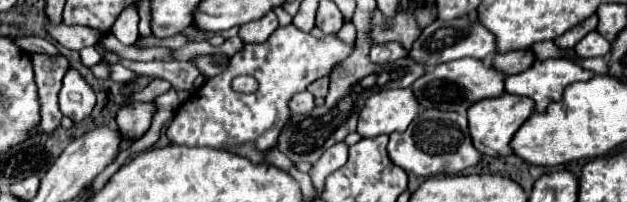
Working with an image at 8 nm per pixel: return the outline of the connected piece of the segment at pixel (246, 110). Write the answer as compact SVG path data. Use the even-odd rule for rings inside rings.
M293 24L279 26L279 30L267 42L245 44L245 48L231 58L225 72L221 72L215 78L209 78L187 102L183 102L179 110L175 112L171 126L167 128L167 138L173 144L185 144L185 146L211 146L211 148L229 148L229 150L245 146L247 150L249 148L261 150L261 152L269 150L271 146L277 144L277 134L281 130L281 124L285 124L285 118L289 118L291 114L287 106L289 98L295 92L303 92L311 82L323 76L329 76L337 64L341 64L347 56L351 56L353 50L355 50L355 42L347 44L341 38L337 38L337 34L325 34L323 38L315 38L295 28ZM235 76L253 76L259 82L257 92L251 92L251 94L235 92L231 88L231 82Z

